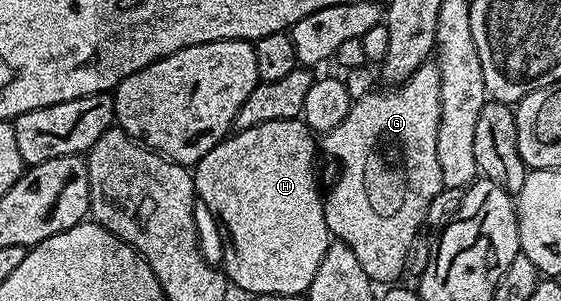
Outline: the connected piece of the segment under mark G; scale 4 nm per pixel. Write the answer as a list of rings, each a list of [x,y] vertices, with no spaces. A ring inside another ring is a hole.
[[[426,63],[418,67],[414,73],[407,78],[401,85],[393,85],[385,87],[385,90],[374,91],[363,95],[363,99],[354,101],[351,111],[347,115],[347,119],[343,119],[343,123],[339,123],[339,127],[335,127],[329,133],[324,134],[320,138],[319,145],[329,157],[337,157],[337,161],[343,168],[349,169],[349,185],[337,185],[324,198],[325,202],[325,222],[329,228],[330,234],[336,240],[342,241],[347,247],[355,253],[359,264],[367,273],[373,283],[379,281],[389,281],[385,283],[393,283],[397,276],[402,272],[406,272],[409,263],[409,252],[413,250],[415,242],[418,240],[417,232],[423,229],[426,224],[425,216],[428,214],[428,208],[431,207],[432,200],[443,190],[443,175],[439,167],[439,127],[441,126],[441,72],[437,70],[436,64]]]

